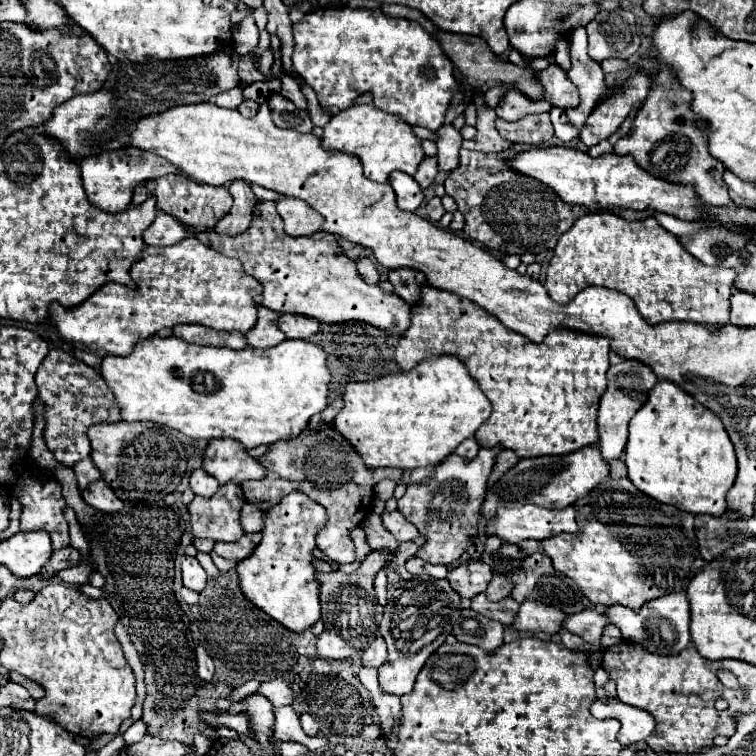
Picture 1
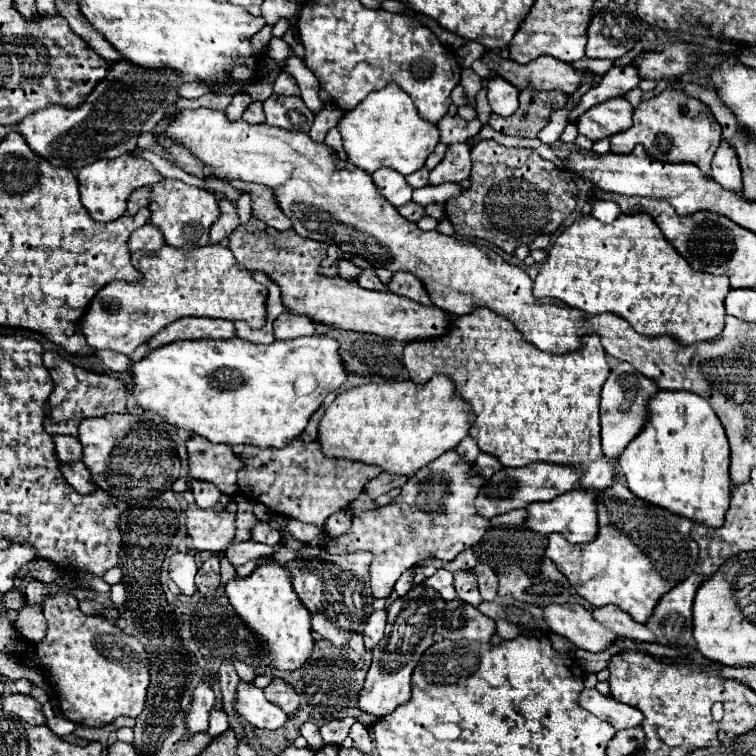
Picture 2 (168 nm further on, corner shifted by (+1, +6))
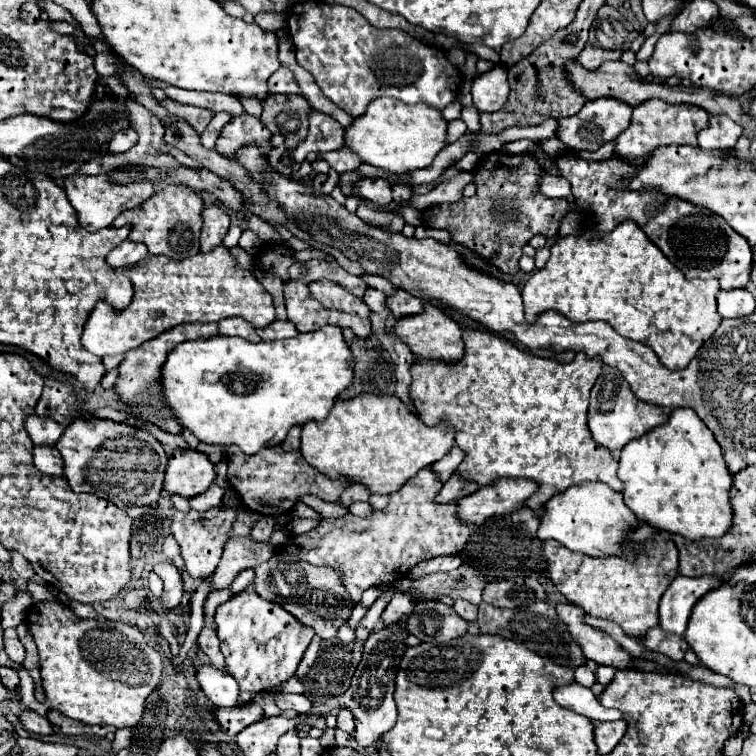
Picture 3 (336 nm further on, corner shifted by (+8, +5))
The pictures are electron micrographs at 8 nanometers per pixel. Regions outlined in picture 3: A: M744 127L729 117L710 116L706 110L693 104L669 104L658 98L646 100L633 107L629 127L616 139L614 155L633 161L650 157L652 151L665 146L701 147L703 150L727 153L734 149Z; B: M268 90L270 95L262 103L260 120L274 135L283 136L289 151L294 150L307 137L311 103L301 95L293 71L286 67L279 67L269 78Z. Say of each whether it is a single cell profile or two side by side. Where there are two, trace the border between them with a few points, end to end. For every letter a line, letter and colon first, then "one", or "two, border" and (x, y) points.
A: two, border (711, 116), (707, 120), (706, 125), (696, 135), (698, 146)
B: two, border (270, 94), (298, 93), (300, 95)

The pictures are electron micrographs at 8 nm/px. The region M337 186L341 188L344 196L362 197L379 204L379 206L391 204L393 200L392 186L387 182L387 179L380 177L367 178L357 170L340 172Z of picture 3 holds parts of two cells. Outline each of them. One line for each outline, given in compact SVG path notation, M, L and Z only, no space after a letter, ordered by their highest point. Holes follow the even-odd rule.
M357 170L340 172L337 186L341 188L341 192L345 194L344 196L356 196L359 198L360 194L356 193L353 187L355 187L355 183L360 181L360 179L365 179L365 176L361 172L357 172Z
M370 178L360 179L355 183L356 193L360 194L363 199L370 200L379 204L379 206L385 206L391 204L392 198L392 186L387 182L385 178Z

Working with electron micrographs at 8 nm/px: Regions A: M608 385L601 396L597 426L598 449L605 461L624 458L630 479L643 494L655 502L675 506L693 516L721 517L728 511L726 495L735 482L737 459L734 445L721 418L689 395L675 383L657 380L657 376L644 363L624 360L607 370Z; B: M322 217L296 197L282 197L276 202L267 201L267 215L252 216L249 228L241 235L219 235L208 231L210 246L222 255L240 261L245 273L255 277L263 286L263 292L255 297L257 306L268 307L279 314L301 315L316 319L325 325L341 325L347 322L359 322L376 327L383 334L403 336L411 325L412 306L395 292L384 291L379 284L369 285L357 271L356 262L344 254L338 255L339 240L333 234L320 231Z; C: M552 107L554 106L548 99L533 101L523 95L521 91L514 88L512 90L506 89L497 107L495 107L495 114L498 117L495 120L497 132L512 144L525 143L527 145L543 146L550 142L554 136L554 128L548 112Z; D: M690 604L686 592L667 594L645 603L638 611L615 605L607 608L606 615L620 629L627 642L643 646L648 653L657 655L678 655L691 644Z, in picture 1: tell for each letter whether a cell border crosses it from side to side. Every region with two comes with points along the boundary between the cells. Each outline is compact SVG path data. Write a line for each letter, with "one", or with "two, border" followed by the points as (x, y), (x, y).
A: two, border (658, 380), (650, 389), (643, 405), (628, 420), (627, 440), (623, 456)
B: two, border (275, 202), (275, 210), (281, 220), (282, 228), (291, 236), (319, 231)
C: two, border (547, 112), (538, 111), (530, 113), (513, 121), (497, 118)
D: one

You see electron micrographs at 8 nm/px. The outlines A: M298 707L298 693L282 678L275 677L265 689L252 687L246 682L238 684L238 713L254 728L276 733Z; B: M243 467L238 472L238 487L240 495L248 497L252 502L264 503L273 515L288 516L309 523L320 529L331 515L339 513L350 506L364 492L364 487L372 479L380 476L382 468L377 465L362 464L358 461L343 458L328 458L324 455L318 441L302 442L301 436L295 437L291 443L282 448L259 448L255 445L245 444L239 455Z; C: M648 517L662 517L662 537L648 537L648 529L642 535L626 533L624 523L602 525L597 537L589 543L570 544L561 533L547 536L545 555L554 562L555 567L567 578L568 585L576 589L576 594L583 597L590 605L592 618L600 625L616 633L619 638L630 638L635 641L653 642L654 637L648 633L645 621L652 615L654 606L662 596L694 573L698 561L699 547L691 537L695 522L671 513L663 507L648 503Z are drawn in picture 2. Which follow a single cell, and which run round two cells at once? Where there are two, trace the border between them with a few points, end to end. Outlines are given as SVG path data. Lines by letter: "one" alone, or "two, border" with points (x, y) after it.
A: two, border (263, 689), (263, 694), (287, 715)
B: one
C: two, border (591, 608), (601, 607), (608, 603), (614, 604), (627, 612), (635, 620), (644, 624)

